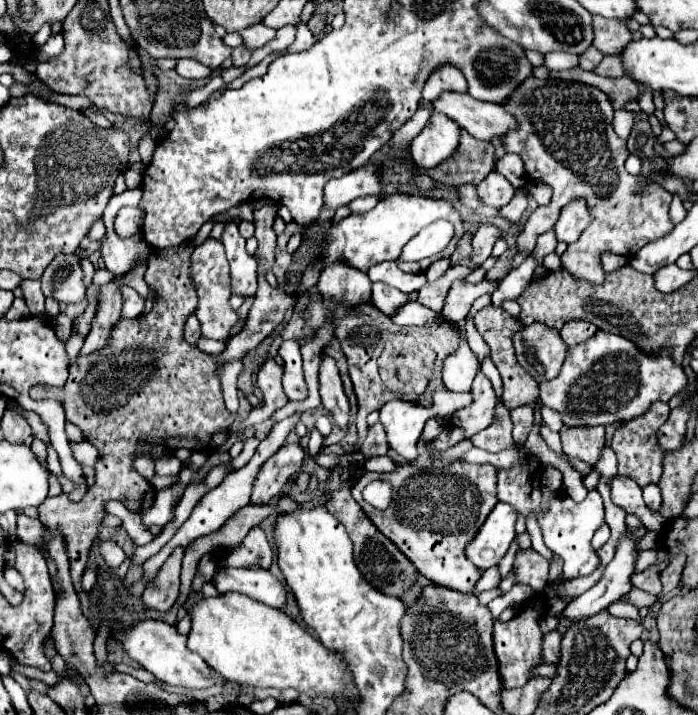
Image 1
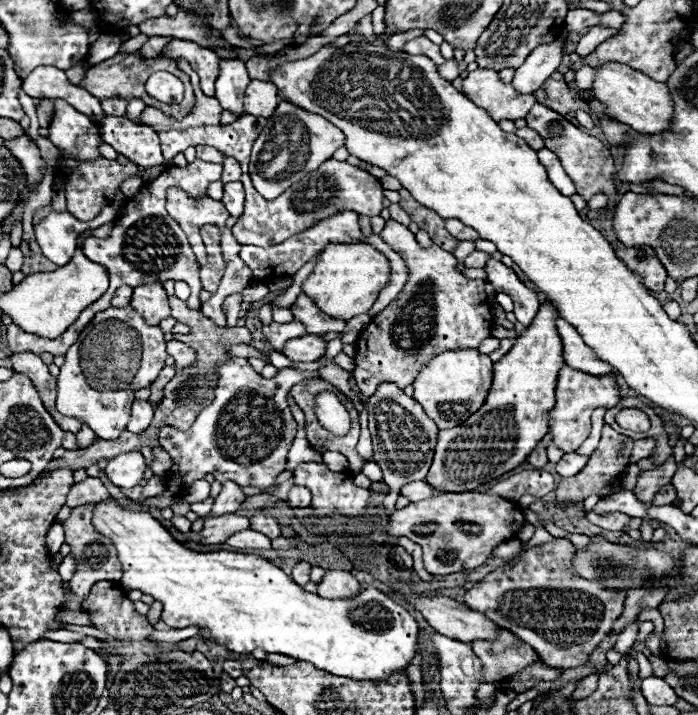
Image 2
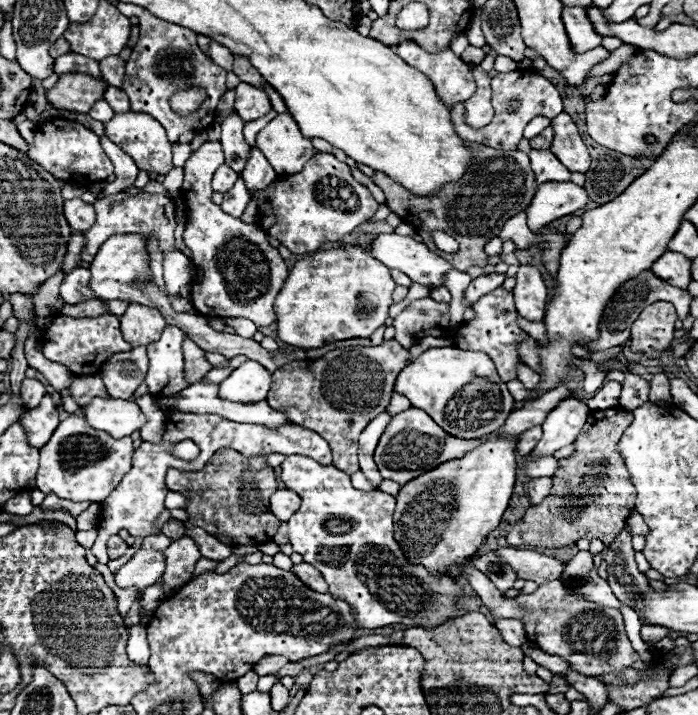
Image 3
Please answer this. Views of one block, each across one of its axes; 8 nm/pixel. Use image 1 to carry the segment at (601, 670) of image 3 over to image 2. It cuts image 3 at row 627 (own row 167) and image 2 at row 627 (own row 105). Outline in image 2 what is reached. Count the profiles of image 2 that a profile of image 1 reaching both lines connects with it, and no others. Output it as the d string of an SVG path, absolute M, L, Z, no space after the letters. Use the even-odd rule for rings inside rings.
M566 538L534 546L516 566L502 566L466 590L464 604L528 642L540 654L542 664L560 670L578 668L612 630L614 620L624 610L626 594L608 592L600 582L574 576L570 572L572 558L574 546Z

